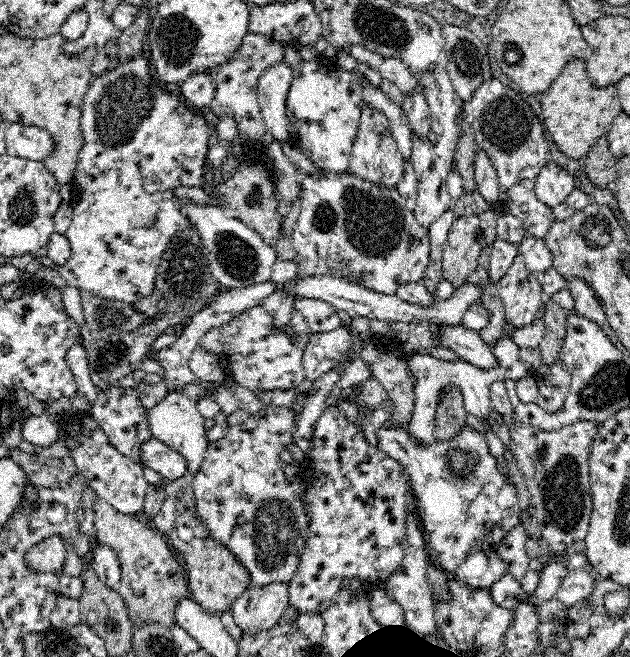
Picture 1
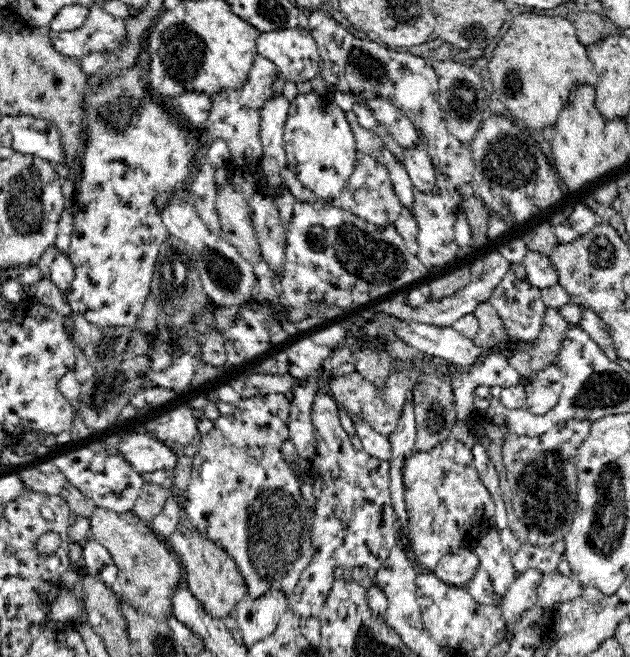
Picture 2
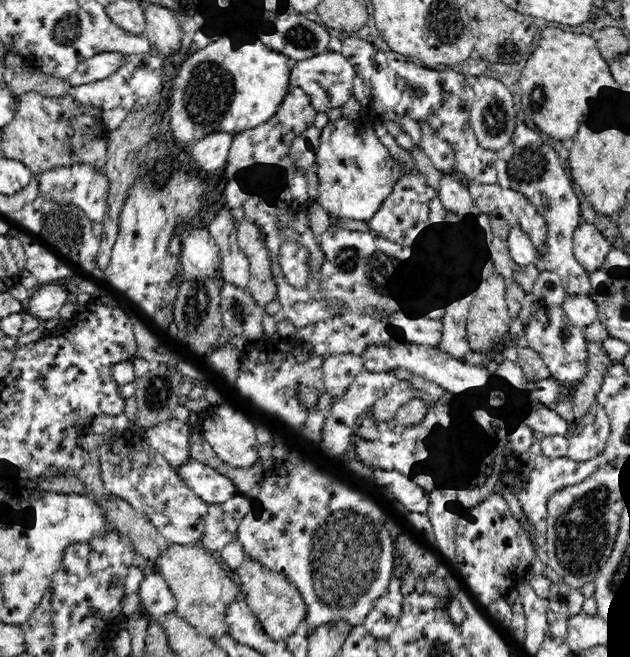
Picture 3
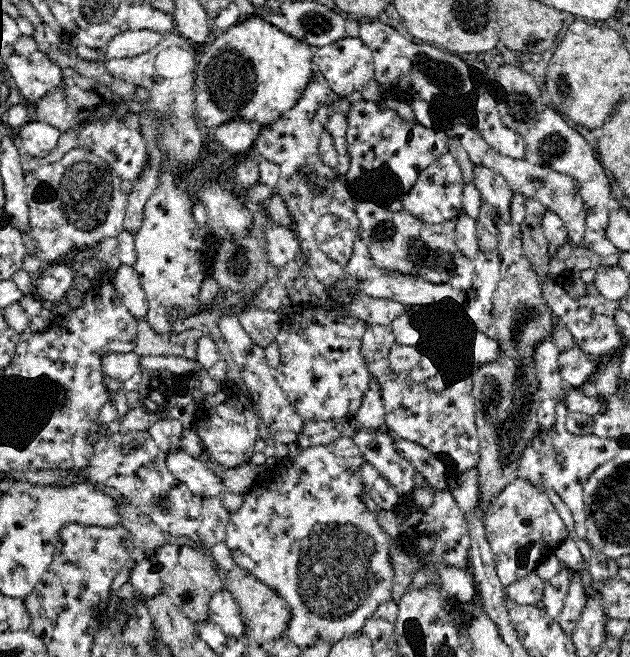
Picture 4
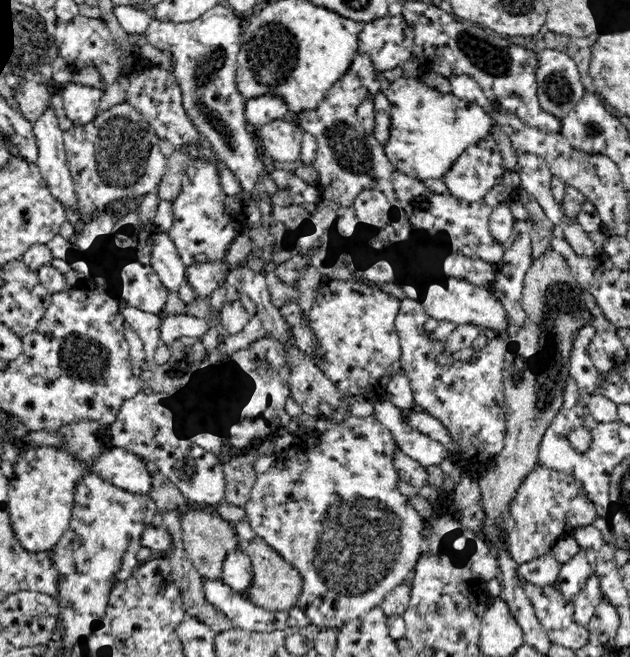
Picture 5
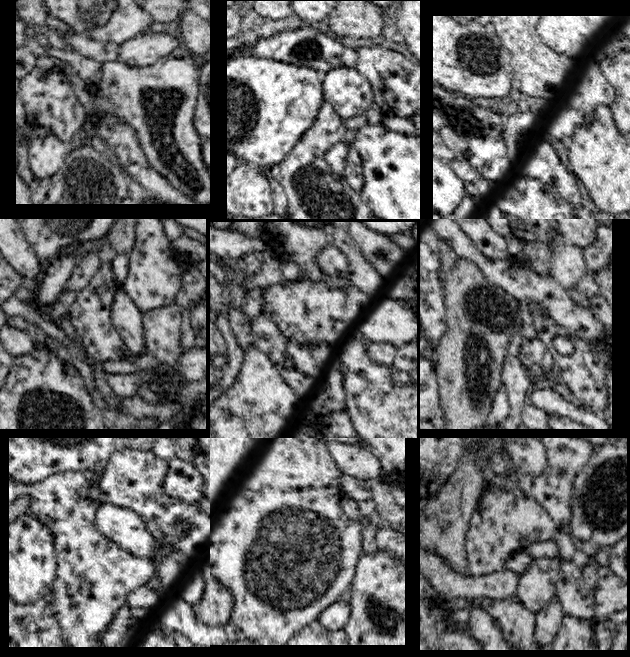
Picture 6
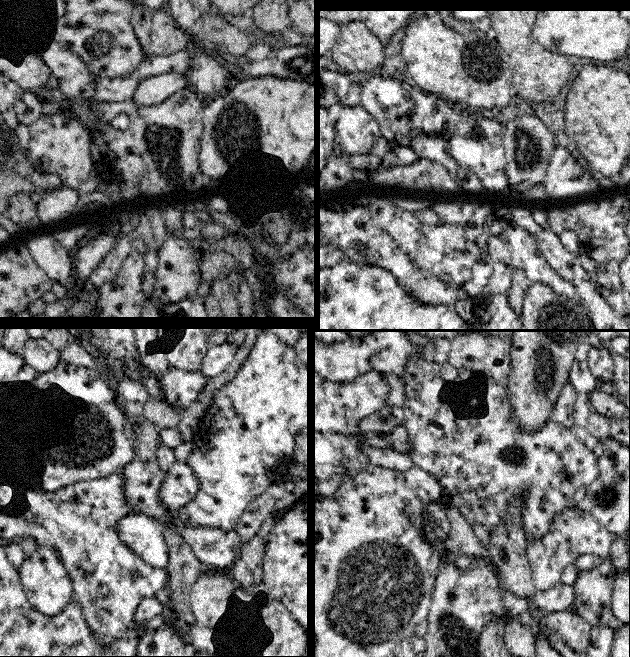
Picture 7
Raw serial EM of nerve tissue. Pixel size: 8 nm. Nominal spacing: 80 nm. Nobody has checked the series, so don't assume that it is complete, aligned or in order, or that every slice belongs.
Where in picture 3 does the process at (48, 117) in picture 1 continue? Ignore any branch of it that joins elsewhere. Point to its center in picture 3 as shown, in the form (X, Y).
(44, 134)

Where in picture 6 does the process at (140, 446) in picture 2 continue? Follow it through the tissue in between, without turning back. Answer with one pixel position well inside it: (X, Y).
(184, 482)

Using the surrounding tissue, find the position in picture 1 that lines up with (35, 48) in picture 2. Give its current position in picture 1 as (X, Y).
(40, 62)

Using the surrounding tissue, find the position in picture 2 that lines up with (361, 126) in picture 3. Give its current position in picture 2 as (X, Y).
(326, 105)

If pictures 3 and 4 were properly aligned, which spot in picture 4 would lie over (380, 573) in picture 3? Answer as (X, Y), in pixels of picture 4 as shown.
(376, 578)

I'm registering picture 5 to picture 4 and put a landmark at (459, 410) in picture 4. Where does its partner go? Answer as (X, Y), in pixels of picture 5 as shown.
(486, 389)

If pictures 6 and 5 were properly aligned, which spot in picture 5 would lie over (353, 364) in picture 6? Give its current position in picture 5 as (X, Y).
(415, 336)

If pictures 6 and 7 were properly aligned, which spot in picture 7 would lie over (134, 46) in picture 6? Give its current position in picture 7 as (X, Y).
(139, 84)

